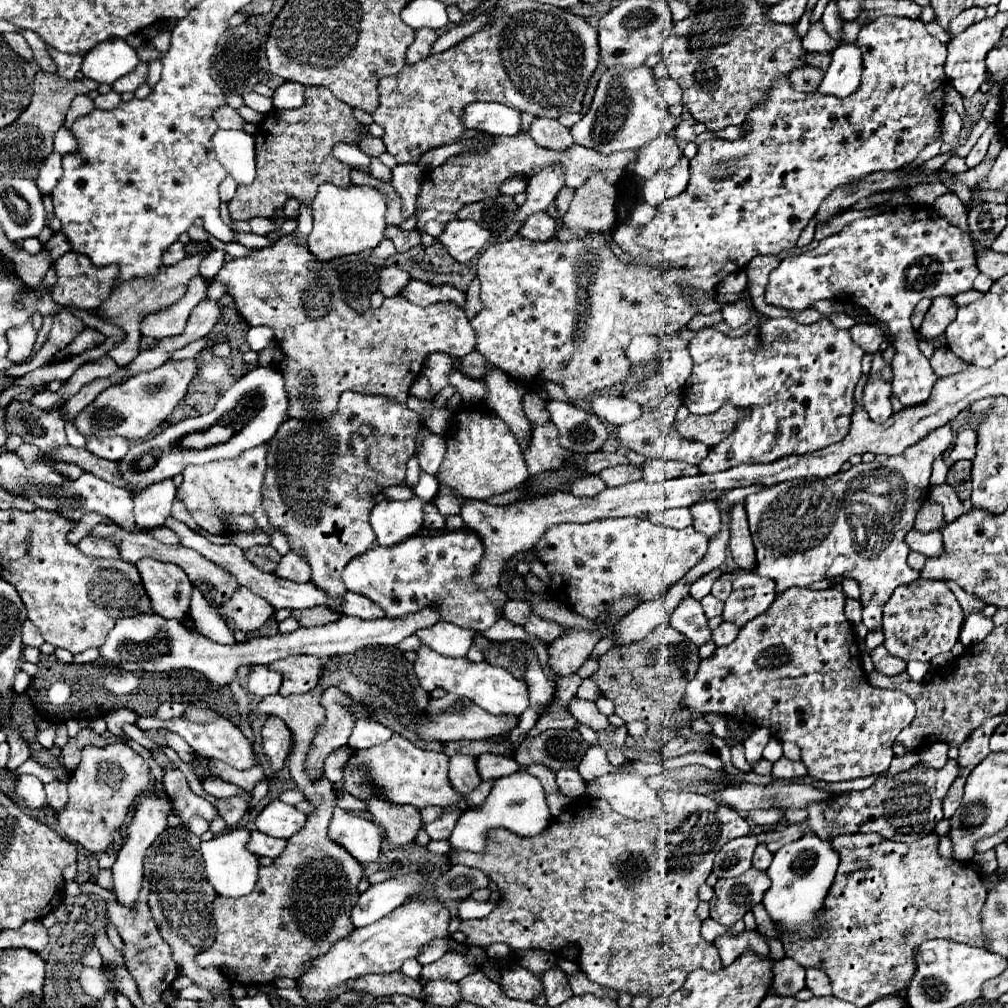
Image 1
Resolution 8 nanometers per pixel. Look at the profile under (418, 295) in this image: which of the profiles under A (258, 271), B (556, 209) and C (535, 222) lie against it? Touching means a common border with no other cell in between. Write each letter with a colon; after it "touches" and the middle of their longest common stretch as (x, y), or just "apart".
A: touches (431, 304)
B: apart
C: apart

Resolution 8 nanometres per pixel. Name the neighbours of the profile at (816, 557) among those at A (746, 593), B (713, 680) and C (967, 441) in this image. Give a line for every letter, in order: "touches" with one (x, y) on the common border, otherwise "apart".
A: touches (768, 578)
B: touches (793, 586)
C: touches (953, 439)

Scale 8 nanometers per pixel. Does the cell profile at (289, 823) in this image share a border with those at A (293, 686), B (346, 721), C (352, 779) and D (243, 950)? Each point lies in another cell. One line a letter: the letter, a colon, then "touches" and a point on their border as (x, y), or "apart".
A: apart
B: apart
C: apart
D: touches (299, 830)

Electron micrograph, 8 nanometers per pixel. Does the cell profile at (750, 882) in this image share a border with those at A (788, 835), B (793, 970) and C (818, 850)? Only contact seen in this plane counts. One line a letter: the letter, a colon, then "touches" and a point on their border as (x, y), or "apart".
A: apart
B: apart
C: touches (768, 887)

